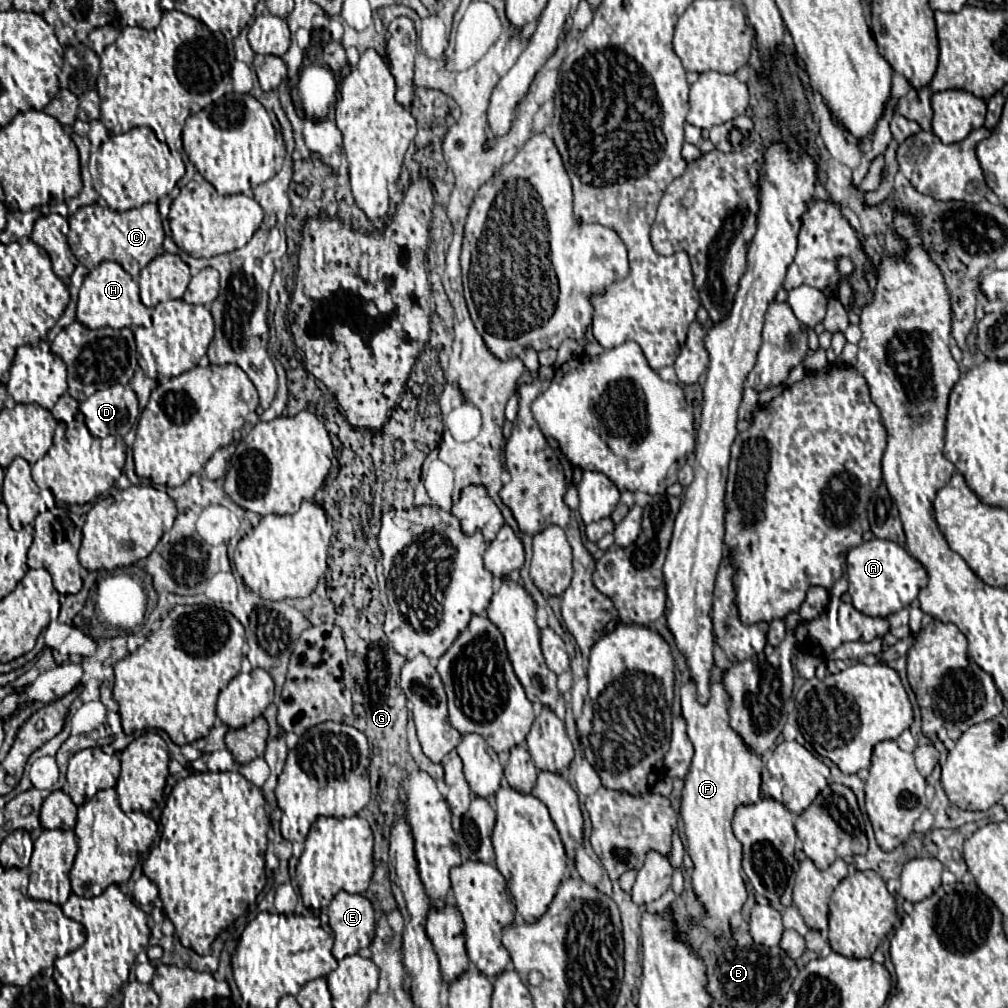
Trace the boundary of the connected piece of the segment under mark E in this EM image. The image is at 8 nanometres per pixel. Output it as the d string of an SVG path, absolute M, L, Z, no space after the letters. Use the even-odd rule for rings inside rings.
M339 892L329 904L329 926L335 932L333 956L337 960L367 948L375 936L375 912L361 894Z

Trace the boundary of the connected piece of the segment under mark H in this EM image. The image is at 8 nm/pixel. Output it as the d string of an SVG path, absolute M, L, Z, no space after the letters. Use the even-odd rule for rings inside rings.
M101 262L93 268L79 290L77 300L77 320L83 322L87 328L139 328L151 326L151 310L143 306L139 298L139 284L133 280L117 262Z

